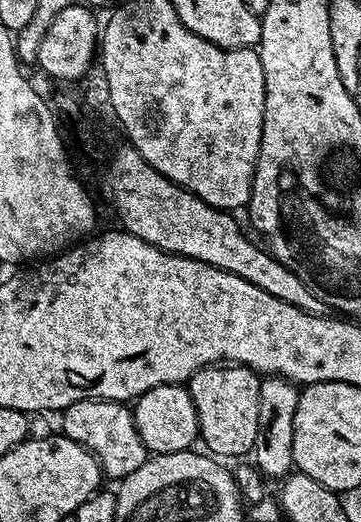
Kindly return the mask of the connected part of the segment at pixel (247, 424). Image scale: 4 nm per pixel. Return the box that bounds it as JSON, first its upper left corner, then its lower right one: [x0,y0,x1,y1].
[187,364,261,460]

